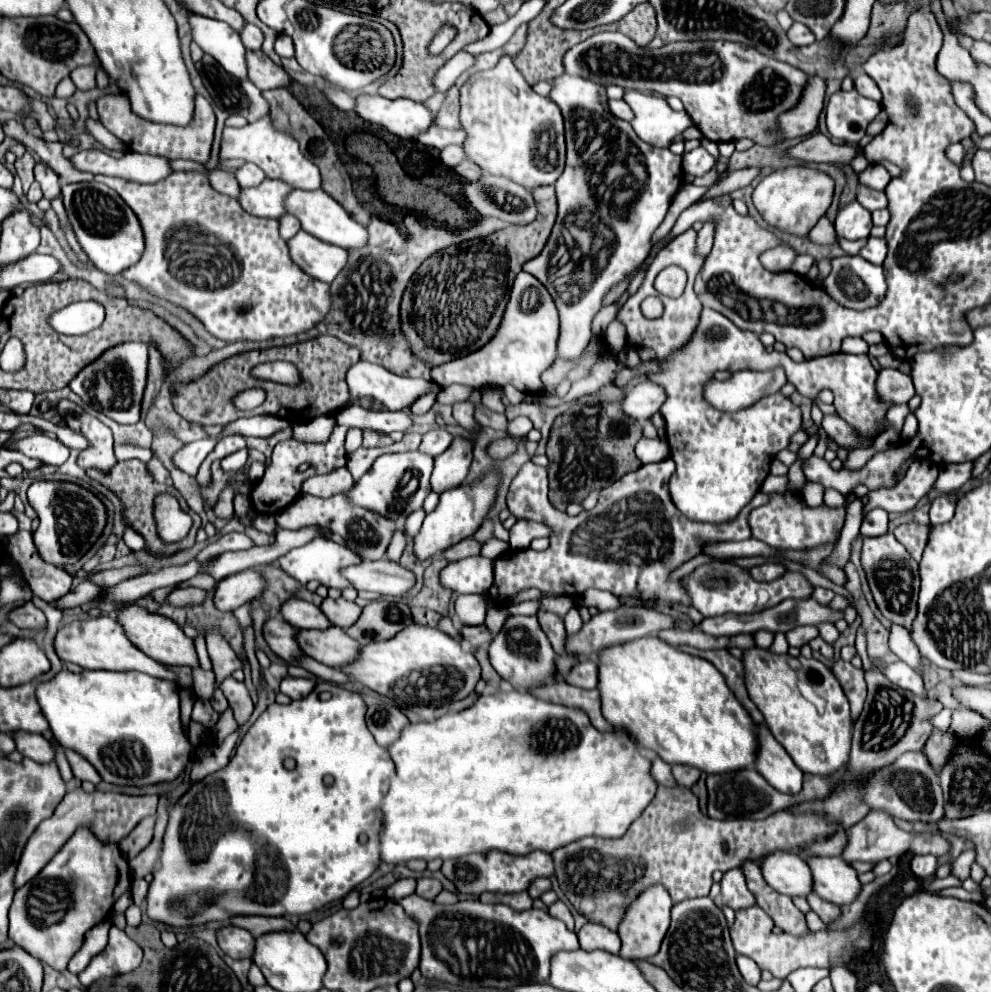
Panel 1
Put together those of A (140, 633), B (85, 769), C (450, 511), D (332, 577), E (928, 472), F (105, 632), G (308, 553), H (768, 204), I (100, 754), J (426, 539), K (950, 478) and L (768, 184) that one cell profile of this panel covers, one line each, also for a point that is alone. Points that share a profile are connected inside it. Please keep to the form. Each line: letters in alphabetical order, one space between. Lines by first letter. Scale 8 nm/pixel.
A
B
C J
D G
E
F
H L
I
K

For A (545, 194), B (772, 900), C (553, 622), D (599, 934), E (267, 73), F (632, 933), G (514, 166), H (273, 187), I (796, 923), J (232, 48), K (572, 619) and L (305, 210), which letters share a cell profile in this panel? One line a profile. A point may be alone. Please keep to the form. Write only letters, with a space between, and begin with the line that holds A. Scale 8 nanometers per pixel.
A
B I
C
D
E
F
G
H
J
K
L

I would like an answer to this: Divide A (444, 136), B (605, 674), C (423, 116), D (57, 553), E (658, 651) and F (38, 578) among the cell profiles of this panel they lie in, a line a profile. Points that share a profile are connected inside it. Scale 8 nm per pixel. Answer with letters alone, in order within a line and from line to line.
A
B E
C
D
F

